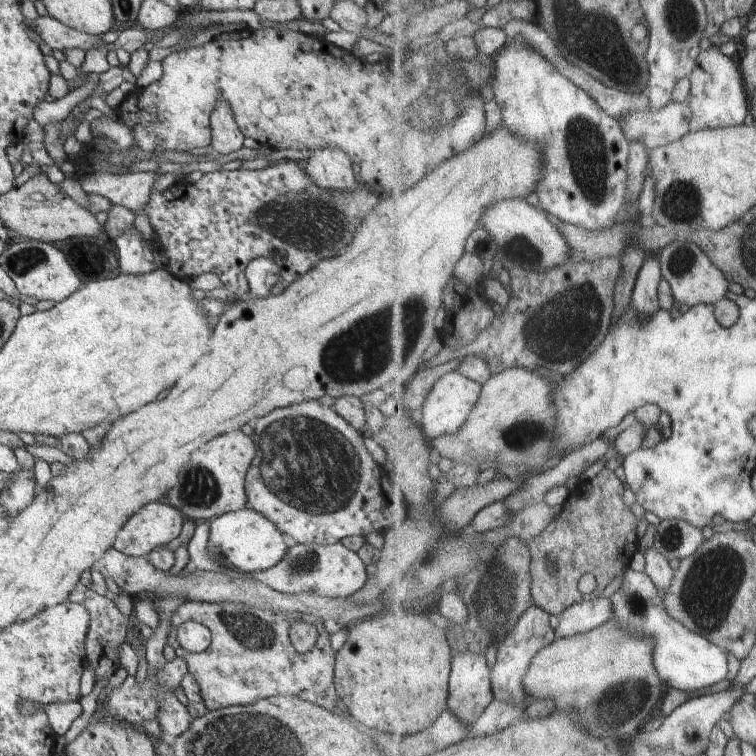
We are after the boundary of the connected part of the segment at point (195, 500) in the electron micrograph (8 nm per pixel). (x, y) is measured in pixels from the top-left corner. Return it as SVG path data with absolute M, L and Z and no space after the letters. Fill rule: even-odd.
M242 429L212 438L206 442L206 446L194 452L194 458L190 458L186 470L182 470L178 482L168 490L165 500L186 519L195 522L209 521L227 512L238 512L246 508L248 500L244 492L244 478L257 453L252 437L247 436Z

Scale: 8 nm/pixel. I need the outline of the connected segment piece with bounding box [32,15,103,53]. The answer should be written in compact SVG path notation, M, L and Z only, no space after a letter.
M50 15L38 16L32 26L52 50L78 48L86 53L88 50L94 50L103 45L101 36L92 36L85 32L72 30Z

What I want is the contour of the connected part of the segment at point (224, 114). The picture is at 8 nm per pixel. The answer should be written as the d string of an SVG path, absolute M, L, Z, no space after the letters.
M229 100L216 102L216 108L214 108L210 116L215 124L212 127L211 145L220 154L236 152L244 144L245 136L234 120L233 109L231 106L228 106L229 103Z

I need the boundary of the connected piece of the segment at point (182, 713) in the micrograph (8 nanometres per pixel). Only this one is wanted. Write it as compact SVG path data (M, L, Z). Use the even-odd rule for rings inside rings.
M166 692L165 696L158 700L159 710L156 714L161 730L170 736L180 736L184 730L190 728L193 718L188 712L187 705L183 705L172 692Z

